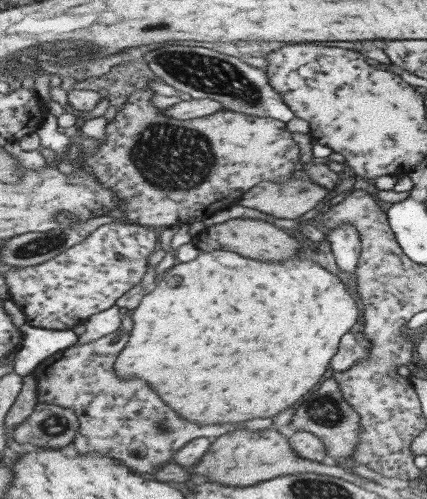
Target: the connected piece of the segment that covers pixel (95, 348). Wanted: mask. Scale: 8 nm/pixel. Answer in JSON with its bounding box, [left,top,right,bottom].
[31,330,237,476]

